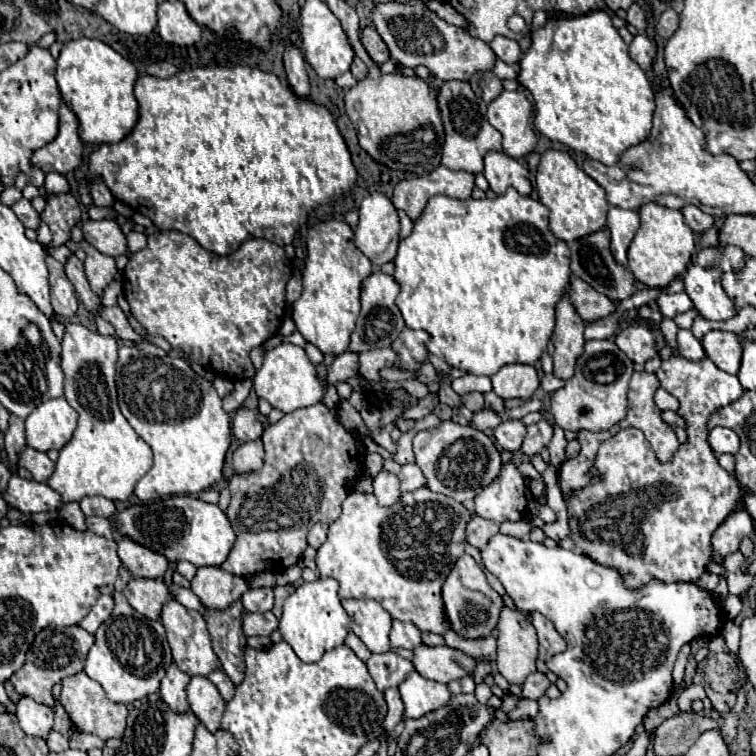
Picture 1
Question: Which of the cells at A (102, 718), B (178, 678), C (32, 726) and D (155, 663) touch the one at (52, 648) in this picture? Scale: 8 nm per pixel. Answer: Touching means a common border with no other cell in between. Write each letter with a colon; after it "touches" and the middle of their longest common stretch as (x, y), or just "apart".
A: touches (71, 675)
B: apart
C: touches (38, 701)
D: touches (87, 652)

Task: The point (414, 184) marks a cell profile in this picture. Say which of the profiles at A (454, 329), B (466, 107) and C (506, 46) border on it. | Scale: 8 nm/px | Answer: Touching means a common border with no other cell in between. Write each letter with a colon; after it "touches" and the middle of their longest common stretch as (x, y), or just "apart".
A: touches (436, 195)
B: touches (457, 170)
C: apart

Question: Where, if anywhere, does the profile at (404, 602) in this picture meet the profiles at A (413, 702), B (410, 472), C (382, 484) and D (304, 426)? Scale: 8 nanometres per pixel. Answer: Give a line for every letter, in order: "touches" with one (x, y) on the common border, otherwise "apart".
A: apart
B: touches (415, 489)
C: touches (384, 505)
D: touches (340, 508)

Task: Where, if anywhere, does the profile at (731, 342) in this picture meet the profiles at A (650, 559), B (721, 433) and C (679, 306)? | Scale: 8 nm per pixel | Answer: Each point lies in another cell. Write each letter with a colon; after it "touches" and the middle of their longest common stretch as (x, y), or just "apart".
A: touches (719, 367)
B: apart
C: apart

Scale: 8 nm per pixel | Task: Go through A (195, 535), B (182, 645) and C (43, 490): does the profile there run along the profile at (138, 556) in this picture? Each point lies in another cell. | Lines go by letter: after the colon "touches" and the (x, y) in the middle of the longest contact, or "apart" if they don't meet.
A: touches (145, 547)
B: apart
C: apart

